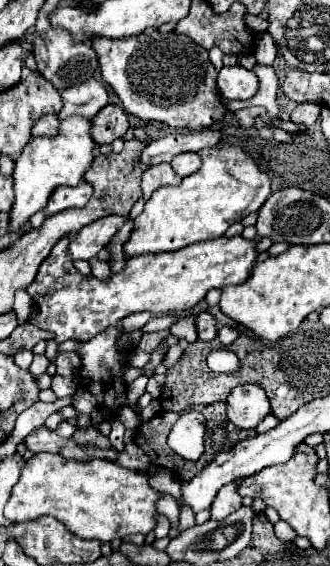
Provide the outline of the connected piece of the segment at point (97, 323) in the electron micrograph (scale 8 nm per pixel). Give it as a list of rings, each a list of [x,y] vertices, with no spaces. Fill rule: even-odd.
[[[235,236],[199,242],[177,252],[141,254],[129,258],[121,272],[111,274],[107,280],[97,280],[75,270],[71,258],[67,258],[69,238],[61,238],[41,264],[37,278],[27,286],[27,292],[39,310],[31,324],[53,332],[59,344],[65,340],[87,342],[107,326],[113,326],[135,312],[167,314],[191,310],[211,288],[241,284],[249,278],[257,258],[255,244],[257,240],[253,242]]]

